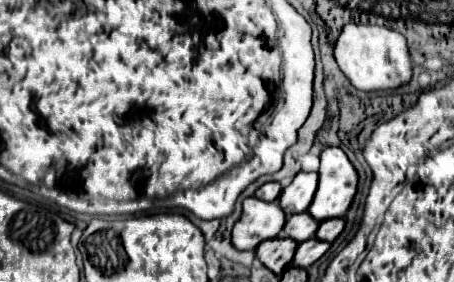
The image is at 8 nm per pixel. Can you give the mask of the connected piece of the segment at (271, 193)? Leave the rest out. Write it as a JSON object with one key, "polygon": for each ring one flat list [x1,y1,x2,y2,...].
{"polygon":[[265,182,255,192,255,196,265,200,265,202,275,202,279,198,279,194,281,194,281,184,279,182]]}

